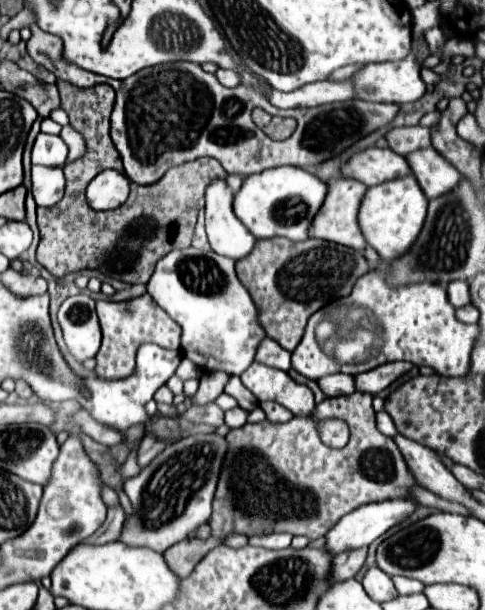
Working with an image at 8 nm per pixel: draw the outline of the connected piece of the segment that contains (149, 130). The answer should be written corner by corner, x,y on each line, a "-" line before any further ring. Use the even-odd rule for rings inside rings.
32,23
30,29
32,37
26,42
30,57
38,65
48,67
58,79
64,79
76,87
92,87
98,83
108,83
114,87
116,105
112,111
112,141
124,161
126,177
138,185
152,185
170,167
198,157
214,157
222,163
226,173
236,173
242,177
280,165
320,165
340,155
362,137
392,123
400,111
394,103
370,103
362,99
328,103
314,109
279,110
268,103
268,95
248,91
248,87
240,85
226,89
214,73
206,73
198,63
188,61
154,65
124,81
114,81
68,63
62,55
64,43
58,35
42,31
36,23
-
256,107
272,116
296,119
298,127
294,135
288,141
274,141
266,137
264,131
260,131
260,127
252,121
252,109

